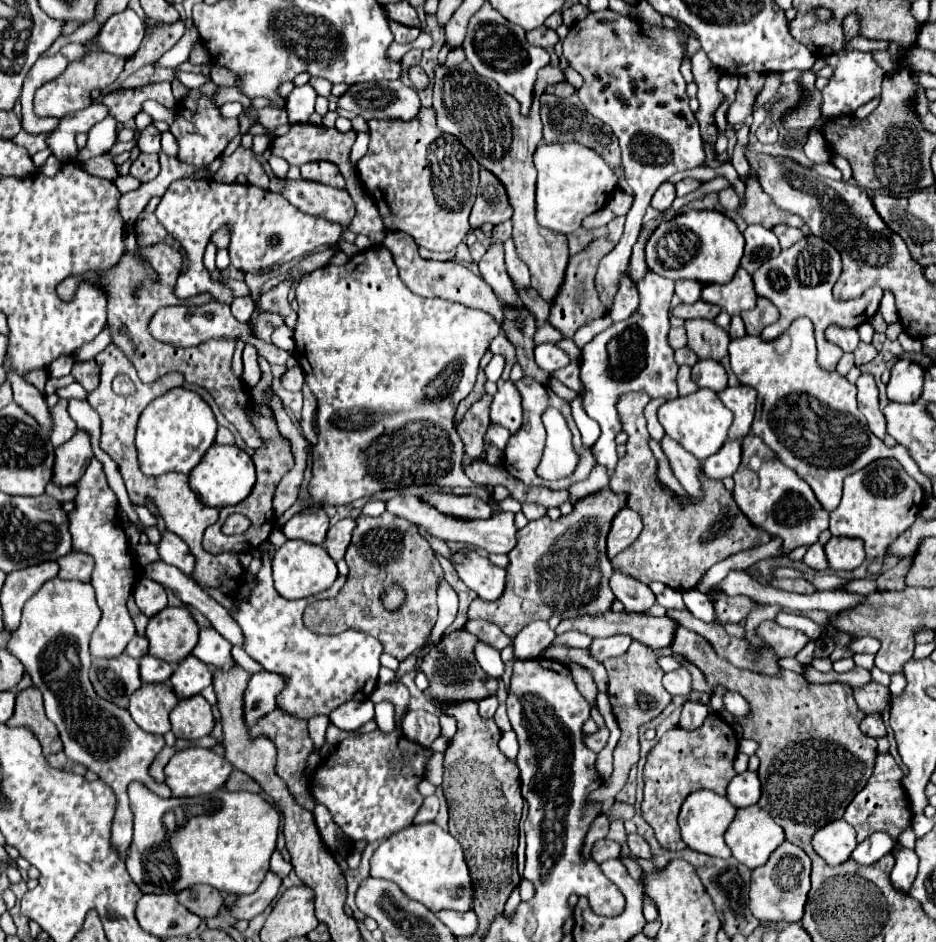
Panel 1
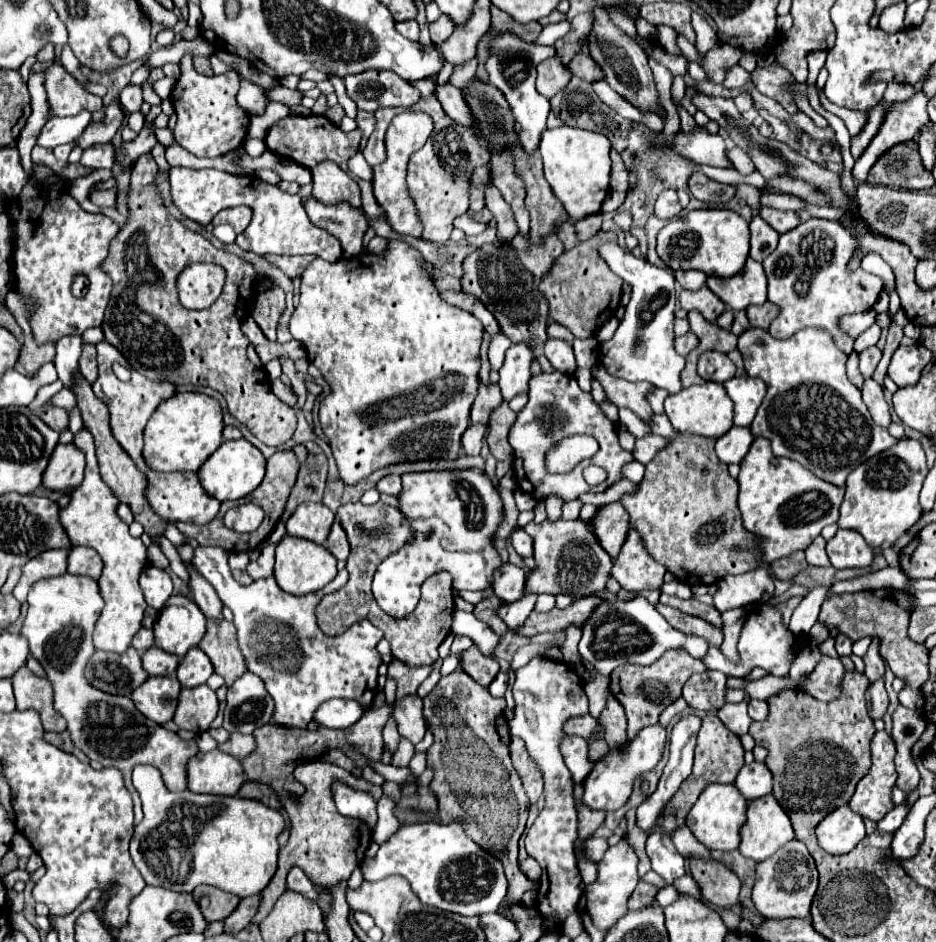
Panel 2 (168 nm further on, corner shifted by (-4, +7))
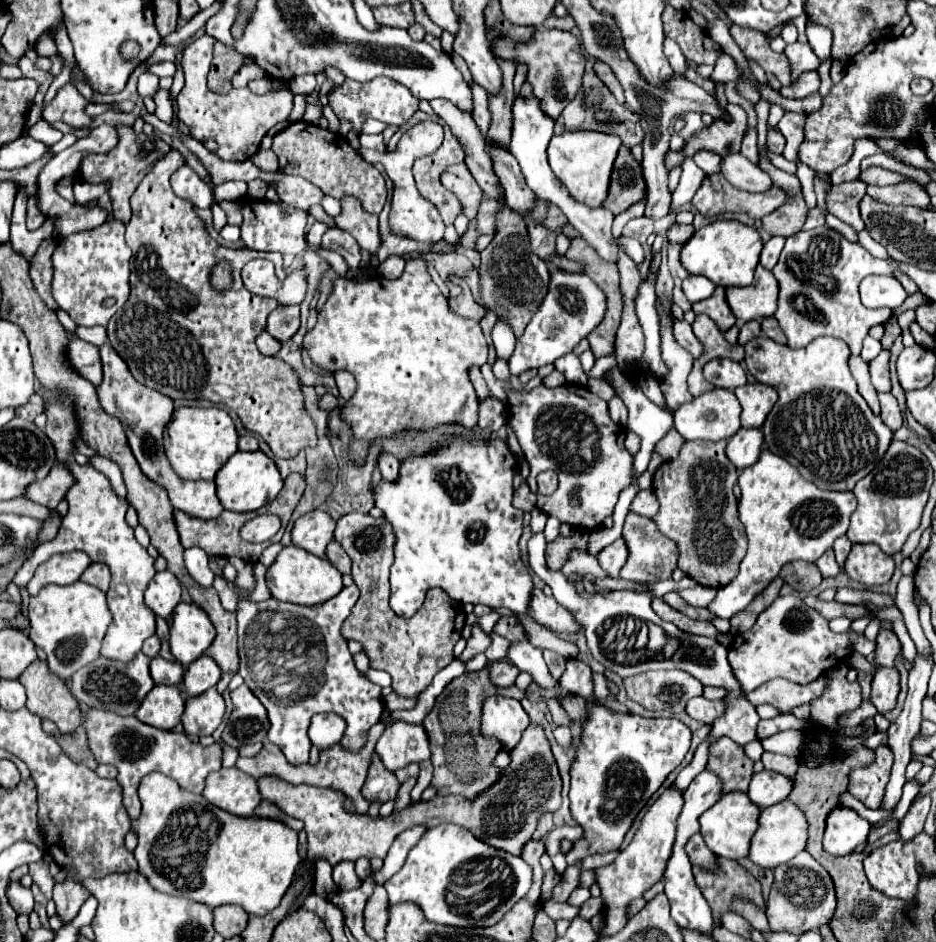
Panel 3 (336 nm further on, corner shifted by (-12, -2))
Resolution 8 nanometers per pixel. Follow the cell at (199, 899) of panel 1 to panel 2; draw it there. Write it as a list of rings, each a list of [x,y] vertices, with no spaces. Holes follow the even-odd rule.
[[[198,886],[192,894],[194,894],[204,918],[210,920],[210,922],[228,918],[230,912],[240,902],[238,896],[234,896],[230,892],[224,892],[220,888],[214,888],[214,886]]]

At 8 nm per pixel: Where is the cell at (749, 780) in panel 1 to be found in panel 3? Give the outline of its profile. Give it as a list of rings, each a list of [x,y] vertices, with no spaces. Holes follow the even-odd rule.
[[[760,771],[752,775],[748,797],[752,803],[756,803],[760,809],[766,809],[770,805],[776,805],[788,797],[792,791],[792,781],[776,771]]]

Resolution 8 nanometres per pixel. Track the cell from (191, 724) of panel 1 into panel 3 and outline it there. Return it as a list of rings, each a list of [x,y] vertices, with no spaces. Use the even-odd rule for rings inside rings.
[[[216,687],[204,691],[198,697],[186,699],[186,711],[182,725],[188,735],[212,735],[224,717],[224,699]]]

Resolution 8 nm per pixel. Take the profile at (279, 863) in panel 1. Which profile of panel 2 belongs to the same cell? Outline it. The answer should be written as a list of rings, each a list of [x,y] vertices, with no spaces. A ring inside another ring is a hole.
[[[292,866],[290,868],[288,878],[286,878],[286,884],[288,884],[288,888],[292,888],[296,892],[302,892],[310,900],[316,900],[316,896],[318,896],[318,888],[314,886],[314,882],[310,882],[310,878],[298,866]]]

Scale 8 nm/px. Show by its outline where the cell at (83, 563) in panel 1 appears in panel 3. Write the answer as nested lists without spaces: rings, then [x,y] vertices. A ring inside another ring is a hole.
[[[92,563],[84,575],[80,577],[84,583],[90,583],[94,587],[98,587],[100,591],[108,591],[108,585],[110,585],[110,569],[108,565],[104,563]]]

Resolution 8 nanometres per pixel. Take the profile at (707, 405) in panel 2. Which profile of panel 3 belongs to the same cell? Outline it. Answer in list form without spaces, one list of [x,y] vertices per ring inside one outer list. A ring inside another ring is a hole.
[[[712,389],[710,393],[704,393],[692,399],[690,403],[684,403],[678,411],[674,411],[674,427],[688,441],[730,439],[740,429],[740,403],[736,395],[728,389]]]

